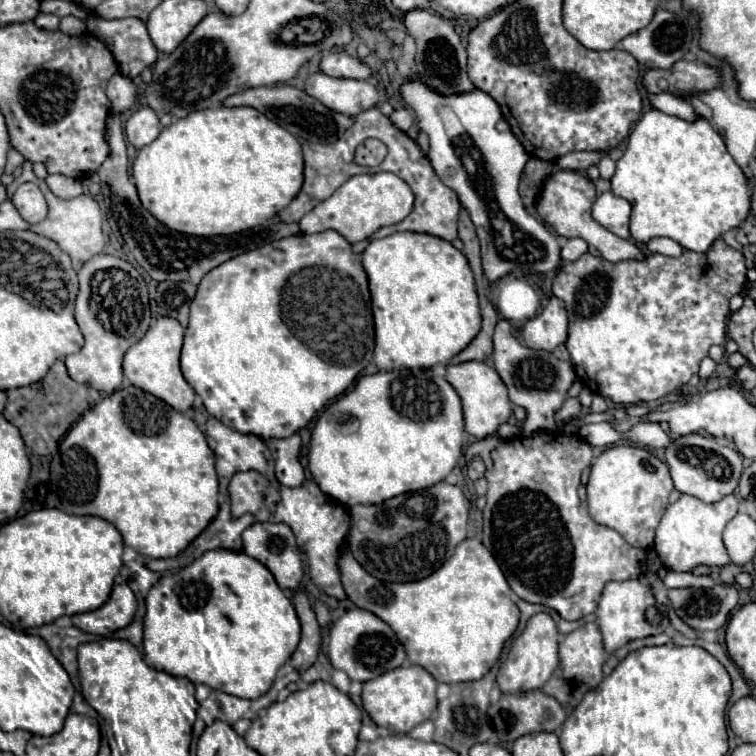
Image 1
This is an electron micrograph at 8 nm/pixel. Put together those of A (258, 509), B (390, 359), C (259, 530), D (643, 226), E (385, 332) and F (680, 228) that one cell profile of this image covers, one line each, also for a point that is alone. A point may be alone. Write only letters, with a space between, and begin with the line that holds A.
A
B E
C
D F

